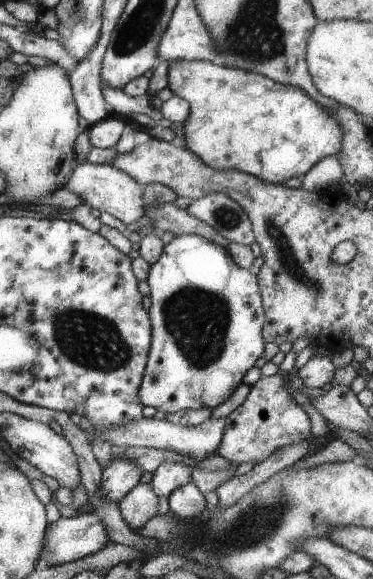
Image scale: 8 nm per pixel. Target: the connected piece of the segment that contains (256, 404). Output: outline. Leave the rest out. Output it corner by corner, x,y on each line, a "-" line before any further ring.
279,372
261,376
250,388
245,400
224,418
226,424
216,455
230,462
254,462
266,459
278,448
298,444
310,437
310,419
299,400
293,399
285,388
286,380

